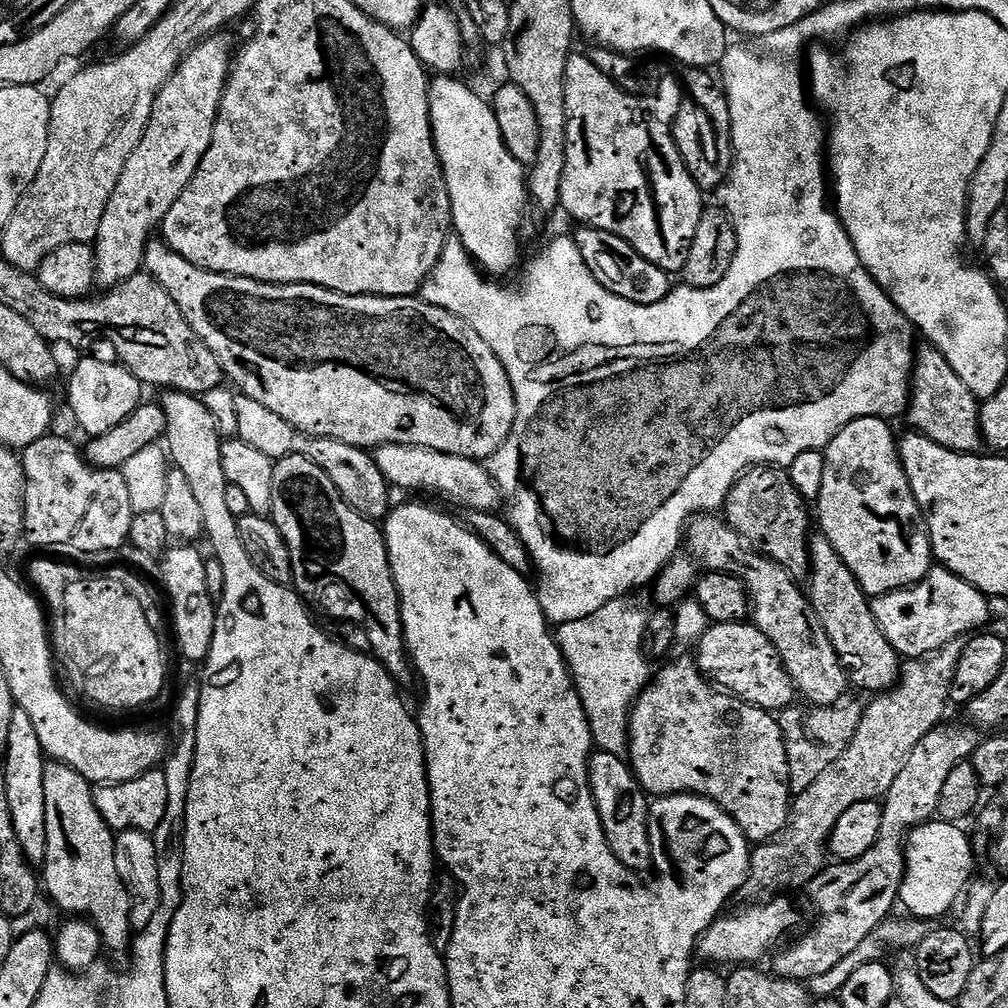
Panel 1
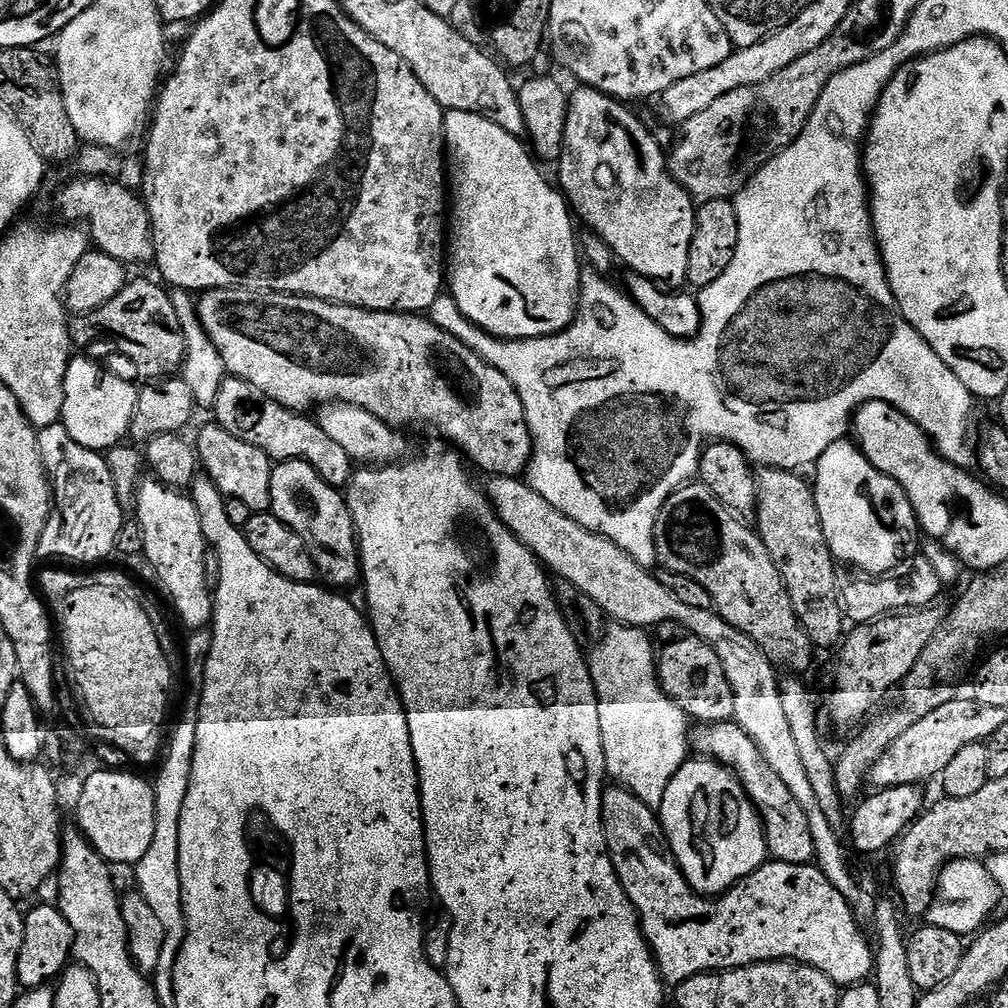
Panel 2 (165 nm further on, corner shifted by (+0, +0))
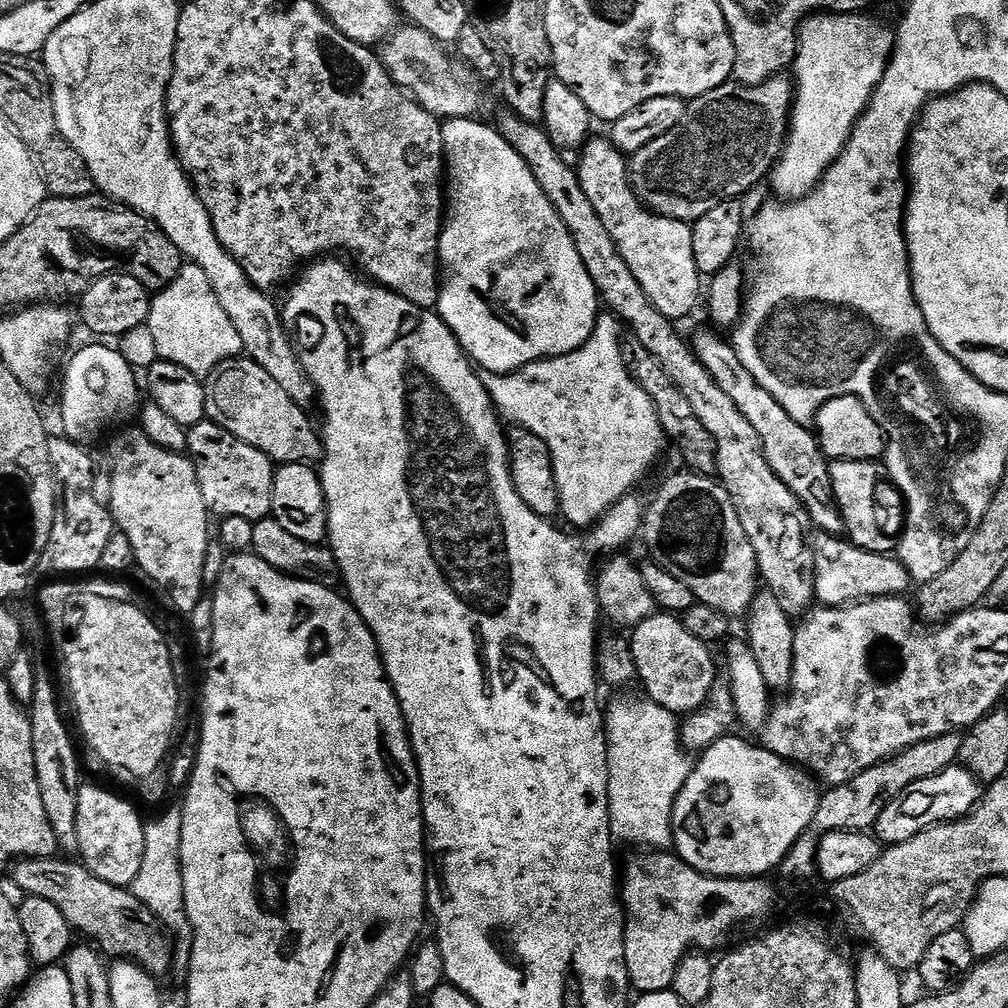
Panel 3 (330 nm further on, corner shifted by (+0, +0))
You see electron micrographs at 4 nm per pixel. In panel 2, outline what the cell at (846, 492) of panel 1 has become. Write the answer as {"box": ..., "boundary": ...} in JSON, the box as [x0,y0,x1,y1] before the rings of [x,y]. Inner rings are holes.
{"box":[814,438,921,574],"boundary":[[[848,438],[834,442],[826,454],[822,454],[822,458],[816,461],[814,471],[818,518],[822,518],[828,549],[841,565],[848,564],[844,566],[851,566],[865,574],[887,574],[893,572],[903,560],[910,560],[921,551],[920,523],[914,514],[914,506],[910,506],[910,498],[906,498],[902,486],[898,486],[893,476],[882,474],[882,470],[869,462],[859,444]]]}

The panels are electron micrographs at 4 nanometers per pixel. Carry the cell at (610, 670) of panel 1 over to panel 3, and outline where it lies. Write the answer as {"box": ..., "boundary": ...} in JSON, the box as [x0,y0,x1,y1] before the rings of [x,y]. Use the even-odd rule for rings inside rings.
{"box":[606,696,694,850],"boundary":[[[620,696],[606,708],[608,737],[608,821],[613,841],[633,844],[636,850],[668,850],[672,843],[674,802],[686,786],[694,767],[693,757],[680,740],[680,725],[675,712],[640,696]]]}

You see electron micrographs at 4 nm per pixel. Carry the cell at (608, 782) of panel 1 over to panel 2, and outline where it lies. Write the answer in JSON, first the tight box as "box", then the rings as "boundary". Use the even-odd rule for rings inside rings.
{"box":[602,786,874,986],"boundary":[[[619,786],[605,787],[602,798],[602,826],[610,862],[626,890],[628,901],[640,916],[640,929],[650,946],[660,979],[675,986],[703,972],[723,973],[733,968],[745,968],[767,960],[794,960],[822,970],[837,986],[863,984],[874,972],[874,948],[864,937],[861,921],[842,896],[830,886],[830,878],[822,874],[815,863],[791,864],[781,860],[765,862],[745,880],[740,880],[719,898],[709,898],[695,892],[682,874],[676,853],[668,844],[657,809],[646,806],[642,798]]]}

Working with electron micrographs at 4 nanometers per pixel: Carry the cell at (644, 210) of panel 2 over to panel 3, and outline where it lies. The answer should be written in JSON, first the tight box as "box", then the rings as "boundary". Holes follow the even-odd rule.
{"box":[578,139,702,322],"boundary":[[[589,139],[578,152],[582,190],[586,190],[586,198],[590,198],[594,210],[598,210],[598,218],[602,218],[606,230],[610,230],[610,238],[614,238],[618,254],[626,258],[626,266],[630,266],[642,290],[646,290],[646,298],[650,298],[650,302],[654,302],[668,320],[680,322],[702,300],[702,277],[698,266],[694,266],[692,229],[685,221],[659,216],[644,207],[628,183],[629,161],[625,153],[619,152],[611,139],[596,139]]]}

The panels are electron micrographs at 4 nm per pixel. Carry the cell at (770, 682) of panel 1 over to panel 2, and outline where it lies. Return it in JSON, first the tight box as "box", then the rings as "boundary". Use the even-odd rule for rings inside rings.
{"box":[658,638,734,724],"boundary":[[[689,638],[661,647],[658,675],[664,693],[693,721],[700,724],[727,724],[734,717],[734,694],[718,654],[704,640]]]}

